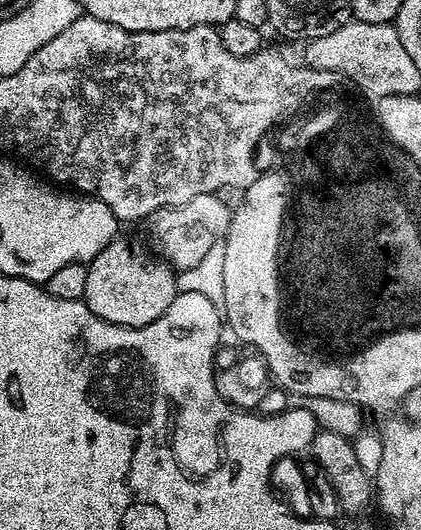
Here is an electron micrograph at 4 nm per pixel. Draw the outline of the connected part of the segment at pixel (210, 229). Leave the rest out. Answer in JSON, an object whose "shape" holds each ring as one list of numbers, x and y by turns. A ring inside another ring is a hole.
{"shape":[[215,193,197,195,177,207,158,209,149,218,151,233,159,244,158,256,176,271,193,267,213,248,213,243,227,236,232,212]]}

